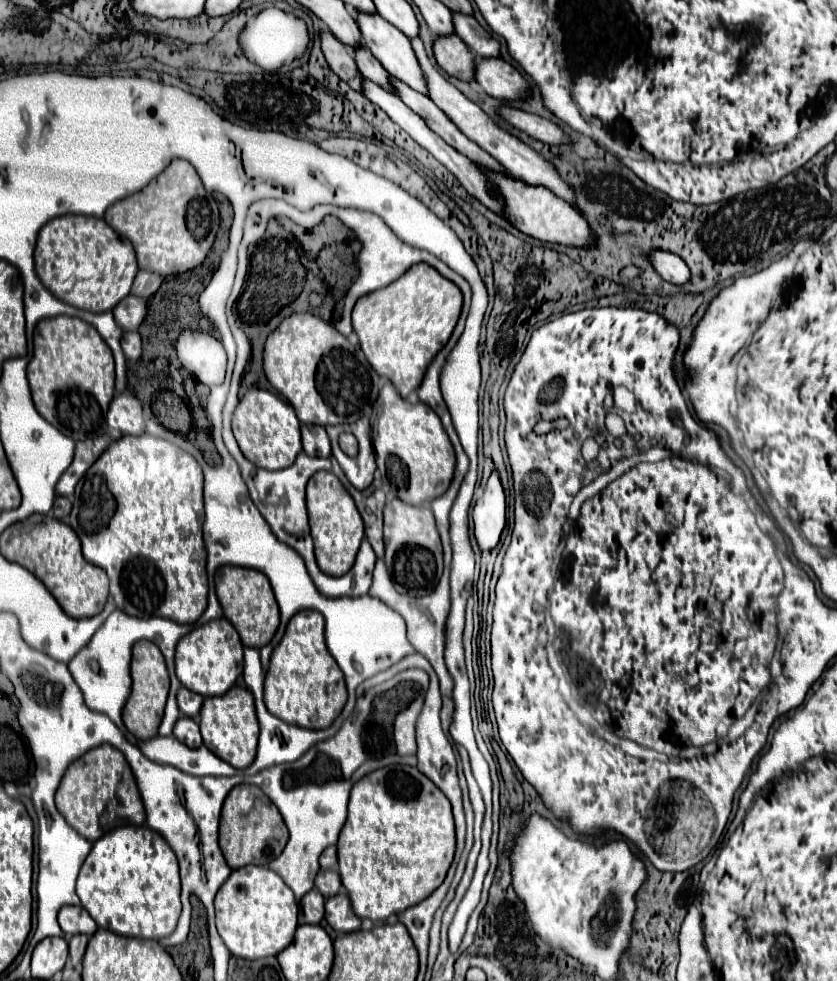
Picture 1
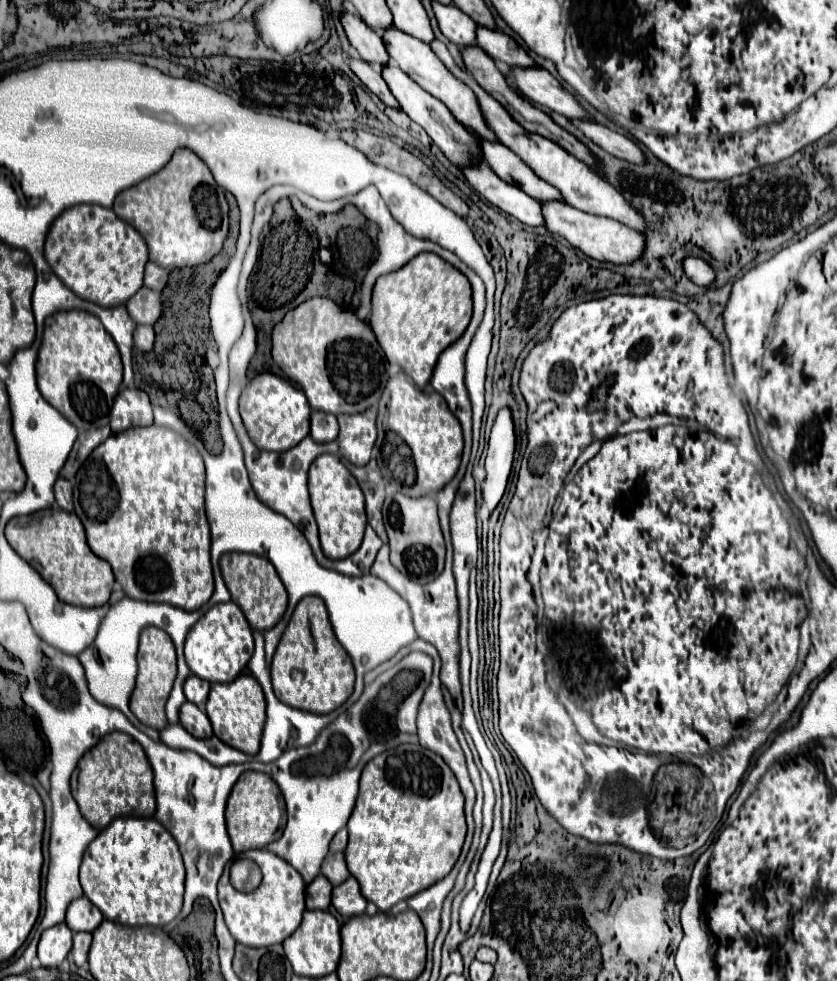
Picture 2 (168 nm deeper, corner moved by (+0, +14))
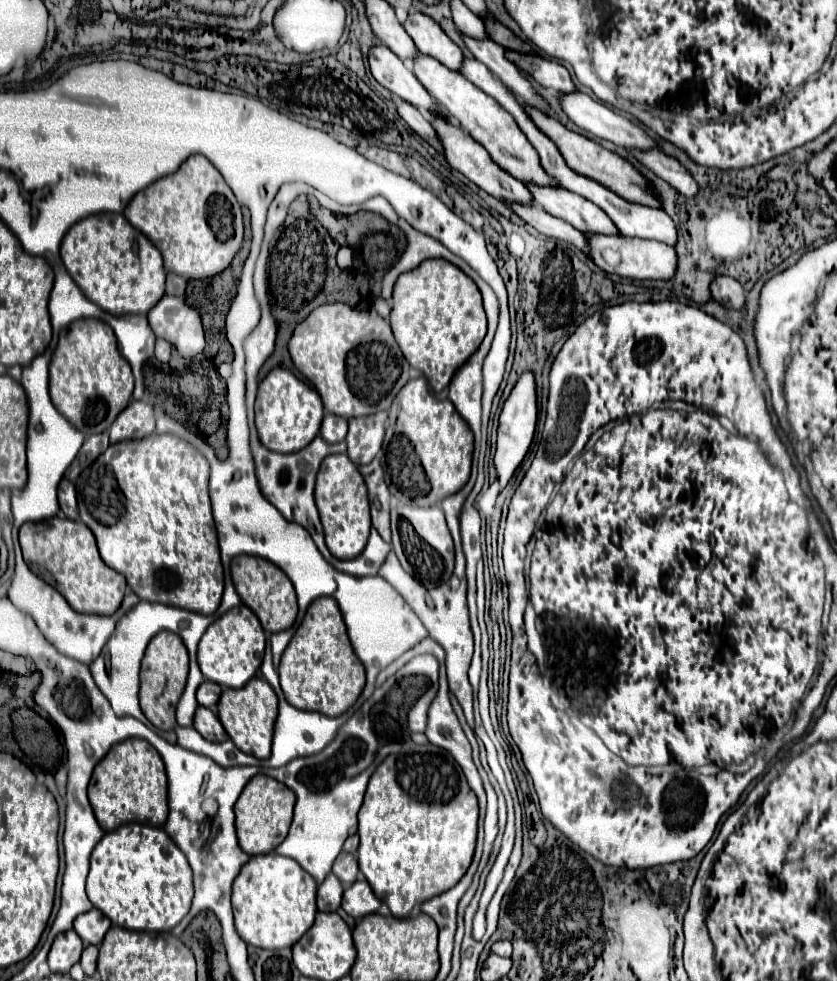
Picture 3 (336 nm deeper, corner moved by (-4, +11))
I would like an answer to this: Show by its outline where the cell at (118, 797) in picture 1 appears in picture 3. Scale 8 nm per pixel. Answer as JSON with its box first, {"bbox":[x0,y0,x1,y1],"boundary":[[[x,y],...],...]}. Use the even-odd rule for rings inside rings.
{"bbox":[88,738,168,832],"boundary":[[[128,738],[106,754],[106,758],[94,768],[88,798],[94,808],[94,816],[102,830],[112,832],[122,824],[138,820],[140,824],[162,828],[168,818],[168,778],[162,756],[142,738]]]}

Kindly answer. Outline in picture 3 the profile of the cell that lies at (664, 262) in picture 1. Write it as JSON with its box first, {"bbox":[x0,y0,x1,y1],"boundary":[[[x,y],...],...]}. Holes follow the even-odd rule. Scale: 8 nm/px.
{"bbox":[712,278,746,310],"boundary":[[[716,278],[712,282],[712,298],[726,308],[740,310],[740,308],[744,308],[746,292],[744,292],[742,284],[734,278]]]}

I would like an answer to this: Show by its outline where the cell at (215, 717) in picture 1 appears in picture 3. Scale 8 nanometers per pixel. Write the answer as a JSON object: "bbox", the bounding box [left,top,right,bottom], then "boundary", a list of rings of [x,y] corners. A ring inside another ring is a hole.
{"bbox":[218,678,278,758],"boundary":[[[252,678],[246,686],[234,690],[226,688],[218,702],[218,716],[226,732],[230,734],[232,742],[246,754],[256,758],[270,758],[274,722],[278,716],[278,698],[272,686],[262,678]]]}

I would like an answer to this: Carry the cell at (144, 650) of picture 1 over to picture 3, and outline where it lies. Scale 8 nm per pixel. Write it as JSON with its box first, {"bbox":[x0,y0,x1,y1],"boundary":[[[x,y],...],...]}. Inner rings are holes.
{"bbox":[140,632,188,730],"boundary":[[[160,632],[156,634],[142,658],[140,666],[140,706],[146,718],[160,730],[174,730],[176,728],[176,704],[184,692],[188,676],[188,650],[182,638],[174,632]]]}

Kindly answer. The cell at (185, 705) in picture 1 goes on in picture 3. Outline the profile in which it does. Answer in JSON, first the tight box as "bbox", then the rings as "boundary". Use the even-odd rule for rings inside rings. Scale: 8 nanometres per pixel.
{"bbox":[196,682,222,708],"boundary":[[[204,682],[198,692],[196,692],[196,698],[200,702],[200,706],[208,706],[208,708],[216,708],[218,700],[220,700],[220,694],[222,694],[222,688],[214,682]]]}

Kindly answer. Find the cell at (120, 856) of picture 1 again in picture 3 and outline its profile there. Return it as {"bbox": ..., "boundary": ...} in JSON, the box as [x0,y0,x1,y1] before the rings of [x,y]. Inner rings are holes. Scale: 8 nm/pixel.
{"bbox":[86,824,194,932],"boundary":[[[122,824],[114,832],[106,832],[96,844],[90,858],[90,874],[86,880],[86,894],[94,908],[104,912],[112,924],[124,926],[128,930],[148,930],[148,932],[170,932],[190,910],[194,896],[192,888],[192,868],[180,848],[170,840],[162,828],[146,824]]]}

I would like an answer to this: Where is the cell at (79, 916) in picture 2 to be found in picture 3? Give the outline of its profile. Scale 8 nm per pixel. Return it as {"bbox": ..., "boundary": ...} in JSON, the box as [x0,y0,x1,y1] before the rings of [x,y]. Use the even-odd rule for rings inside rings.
{"bbox":[74,908,112,946],"boundary":[[[92,908],[90,912],[80,914],[74,920],[74,930],[82,938],[84,944],[96,944],[98,946],[104,940],[110,926],[112,926],[112,922],[98,908]]]}

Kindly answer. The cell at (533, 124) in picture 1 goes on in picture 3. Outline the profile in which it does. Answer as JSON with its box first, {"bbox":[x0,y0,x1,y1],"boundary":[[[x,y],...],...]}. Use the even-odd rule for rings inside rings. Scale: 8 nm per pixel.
{"bbox":[630,150,700,198],"boundary":[[[630,150],[636,160],[640,160],[644,166],[648,166],[650,170],[654,170],[660,178],[664,178],[668,184],[672,184],[680,194],[692,198],[696,196],[696,192],[700,192],[696,180],[692,178],[692,174],[674,158],[652,150],[652,152],[640,152],[640,150]]]}

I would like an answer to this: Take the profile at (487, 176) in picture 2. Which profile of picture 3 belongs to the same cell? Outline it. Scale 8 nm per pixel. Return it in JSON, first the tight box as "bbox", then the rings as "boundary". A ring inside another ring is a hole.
{"bbox":[510,204,590,256],"boundary":[[[510,204],[510,210],[516,212],[526,224],[534,226],[540,234],[556,238],[556,240],[564,240],[574,244],[578,250],[582,250],[586,256],[590,256],[590,248],[588,248],[588,240],[582,232],[578,232],[574,226],[570,226],[568,222],[554,218],[552,214],[544,212],[542,208],[536,206],[522,206],[522,204]]]}

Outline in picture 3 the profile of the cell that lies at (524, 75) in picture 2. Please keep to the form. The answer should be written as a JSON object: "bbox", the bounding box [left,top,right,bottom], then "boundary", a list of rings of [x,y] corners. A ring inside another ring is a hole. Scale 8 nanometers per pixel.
{"bbox":[562,92,658,150],"boundary":[[[582,92],[562,94],[562,108],[564,108],[564,112],[568,114],[568,118],[574,124],[578,124],[580,128],[584,128],[584,130],[592,132],[594,136],[598,136],[602,140],[608,140],[608,142],[612,142],[616,146],[622,146],[626,150],[654,150],[654,148],[658,148],[658,144],[638,124],[634,124],[626,116],[610,110],[602,102],[592,100],[588,94],[582,94]]]}

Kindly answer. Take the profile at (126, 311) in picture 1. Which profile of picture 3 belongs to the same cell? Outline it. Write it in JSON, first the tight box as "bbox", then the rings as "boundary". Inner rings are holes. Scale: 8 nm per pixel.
{"bbox":[148,296,206,358],"boundary":[[[164,296],[148,312],[148,320],[154,334],[174,344],[182,358],[194,358],[206,348],[202,318],[184,298]]]}

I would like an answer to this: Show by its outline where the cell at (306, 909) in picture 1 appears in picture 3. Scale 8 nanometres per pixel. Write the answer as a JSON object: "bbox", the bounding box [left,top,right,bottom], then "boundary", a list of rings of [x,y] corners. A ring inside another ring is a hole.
{"bbox":[318,874,342,912],"boundary":[[[328,874],[326,880],[318,886],[318,910],[336,912],[342,902],[342,884],[334,874]]]}

